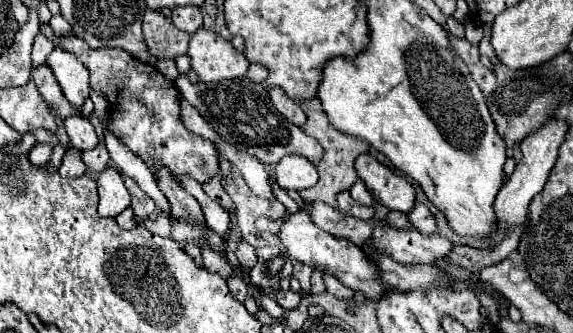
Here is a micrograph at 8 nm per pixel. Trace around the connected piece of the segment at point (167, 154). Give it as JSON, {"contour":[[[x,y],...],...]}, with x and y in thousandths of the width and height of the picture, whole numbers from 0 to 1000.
{"contour":[[[68,69],[68,93],[86,123],[92,123],[96,141],[120,147],[120,159],[127,159],[155,207],[159,267],[176,273],[180,291],[190,303],[194,357],[187,387],[239,471],[246,471],[264,520],[267,483],[274,483],[274,495],[302,508],[302,532],[309,532],[309,544],[316,544],[319,526],[333,526],[340,544],[358,556],[368,532],[382,526],[382,459],[372,429],[326,393],[316,363],[312,267],[302,243],[295,243],[260,189],[239,183],[239,171],[218,159],[215,147],[159,147],[131,105],[99,111],[86,69]]]}

